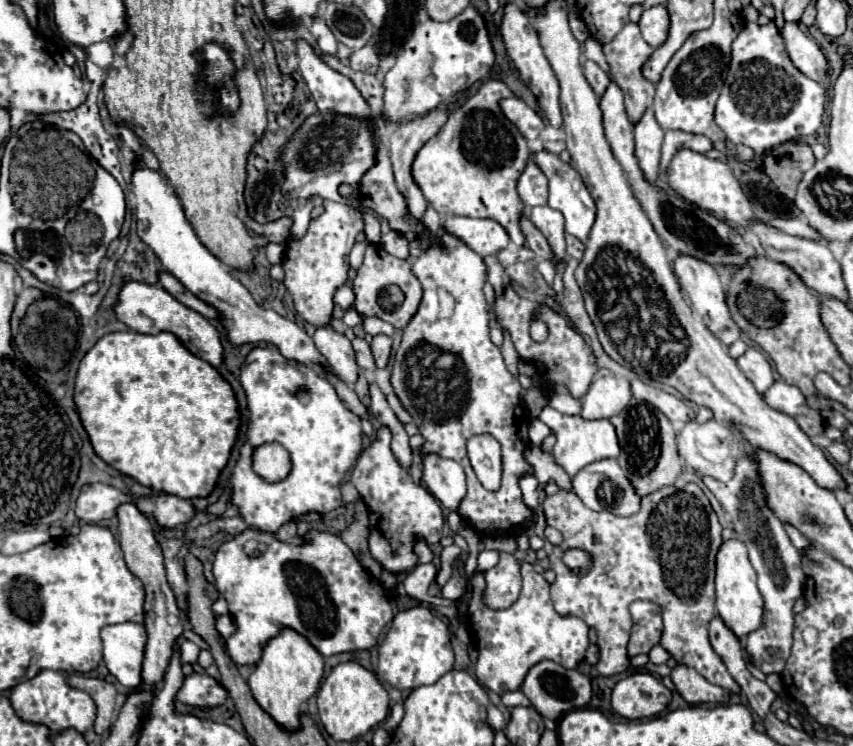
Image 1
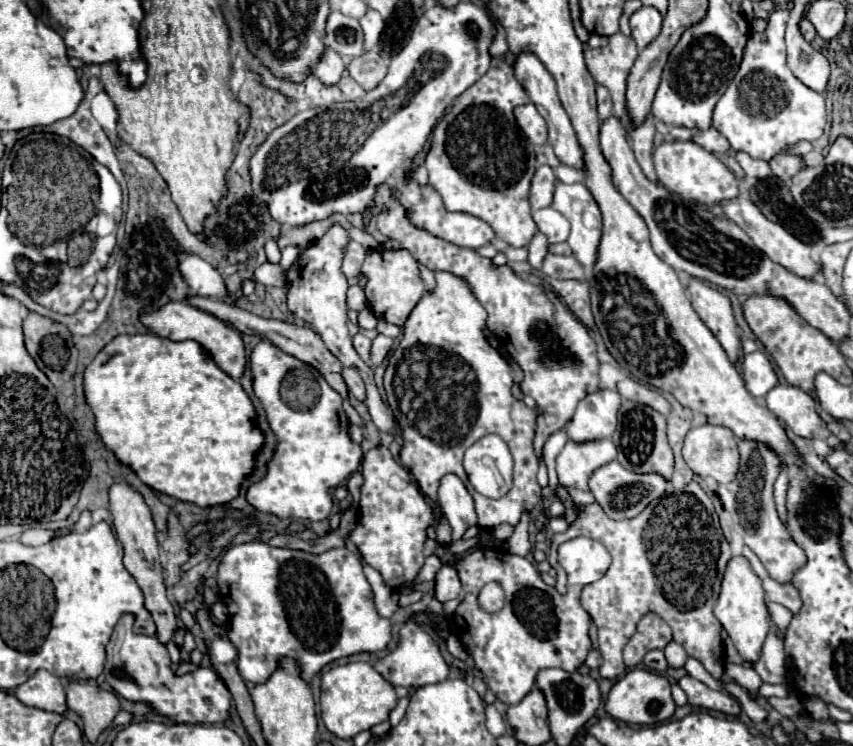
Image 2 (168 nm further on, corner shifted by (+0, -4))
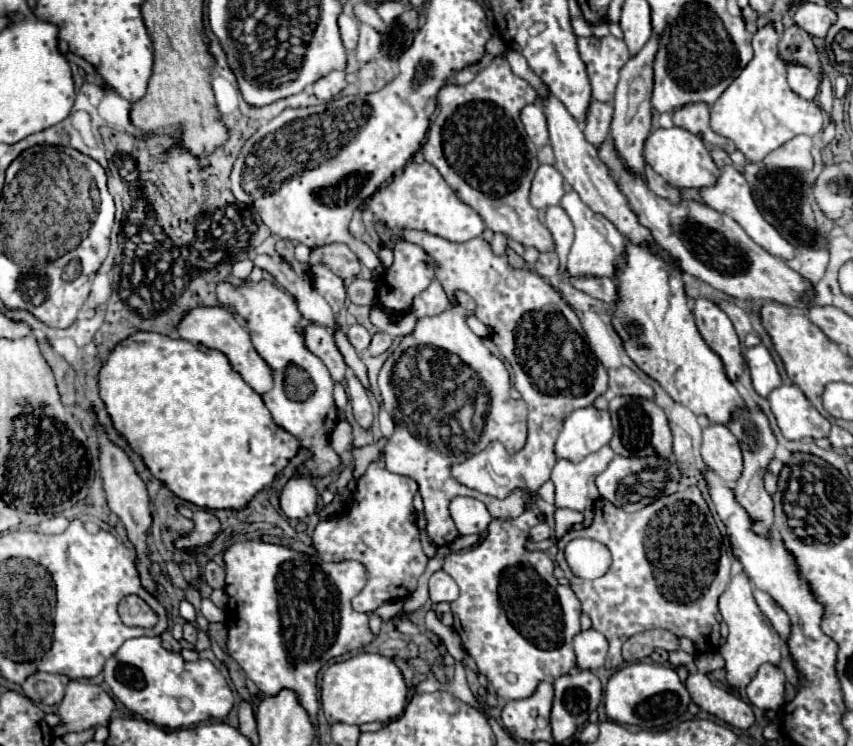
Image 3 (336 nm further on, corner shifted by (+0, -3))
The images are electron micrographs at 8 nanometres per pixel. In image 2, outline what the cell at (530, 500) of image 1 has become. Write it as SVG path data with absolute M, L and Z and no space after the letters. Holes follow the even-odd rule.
M524 513L520 523L514 529L514 535L504 543L504 549L514 555L528 555L530 543L528 543L528 523L530 523L530 513Z

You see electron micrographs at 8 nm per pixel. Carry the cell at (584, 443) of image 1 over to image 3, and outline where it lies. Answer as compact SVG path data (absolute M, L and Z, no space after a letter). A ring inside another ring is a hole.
M604 446L578 464L558 460L550 478L556 486L556 508L570 508L582 512L592 506L600 496L594 486L594 478L610 464L612 458L612 448Z

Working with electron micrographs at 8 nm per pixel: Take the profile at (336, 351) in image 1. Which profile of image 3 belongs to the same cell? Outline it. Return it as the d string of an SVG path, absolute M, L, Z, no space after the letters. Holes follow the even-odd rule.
M348 376L348 380L346 380L346 392L348 392L350 404L352 404L354 420L356 420L364 430L370 430L370 428L372 428L372 420L374 420L372 406L370 406L370 396L366 394L364 386L360 384L360 380L358 380L356 376Z

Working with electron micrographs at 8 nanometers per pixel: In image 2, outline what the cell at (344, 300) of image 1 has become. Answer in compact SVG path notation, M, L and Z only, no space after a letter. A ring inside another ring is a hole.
M352 285L348 289L348 299L346 299L348 307L354 309L354 311L362 311L366 307L366 295L364 295L364 289L360 285Z

